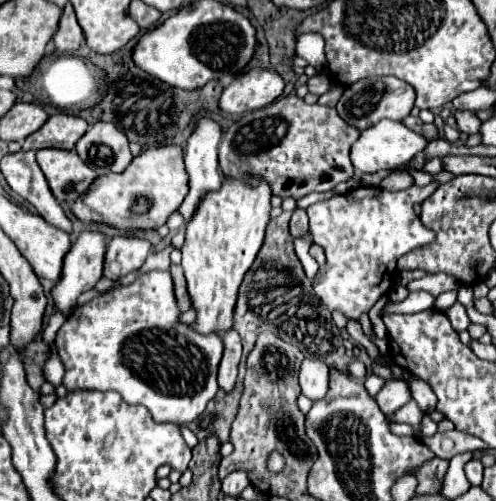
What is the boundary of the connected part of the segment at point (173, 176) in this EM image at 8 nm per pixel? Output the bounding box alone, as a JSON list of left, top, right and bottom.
[72,146,186,228]

